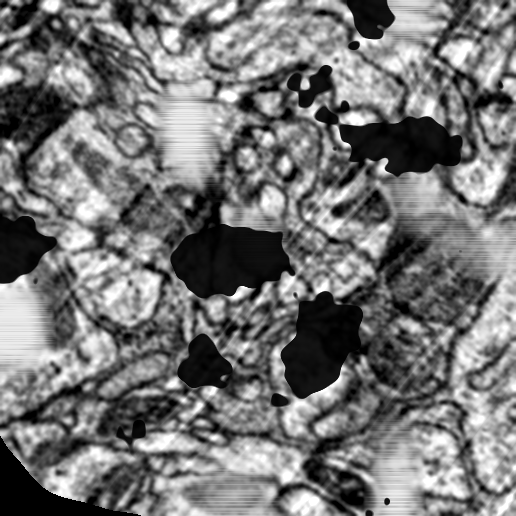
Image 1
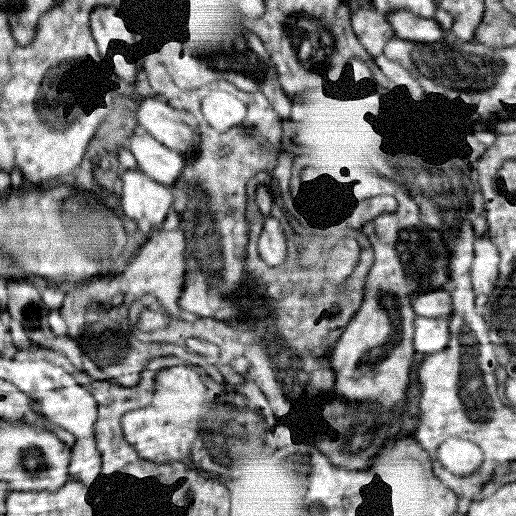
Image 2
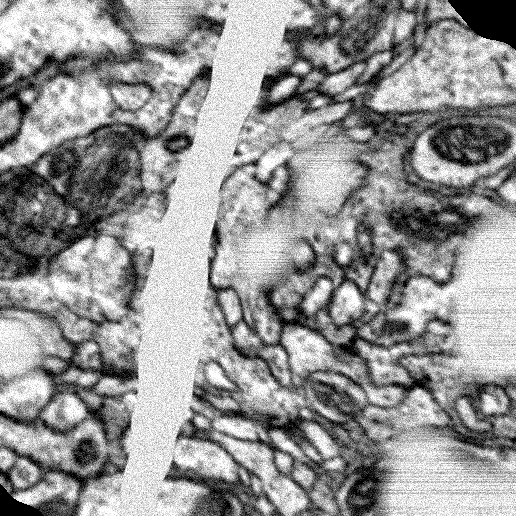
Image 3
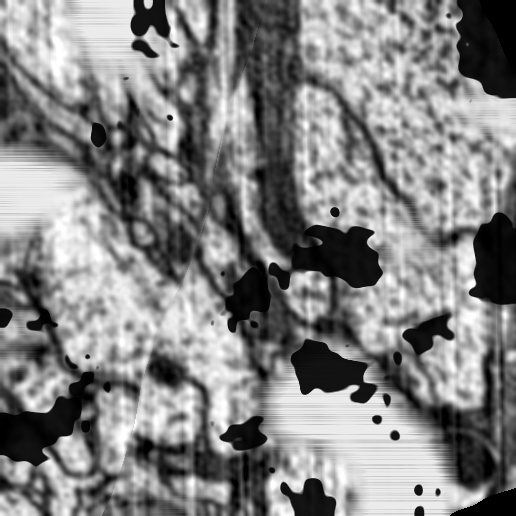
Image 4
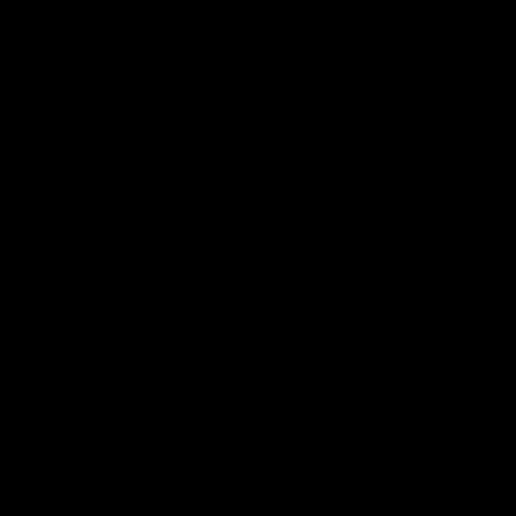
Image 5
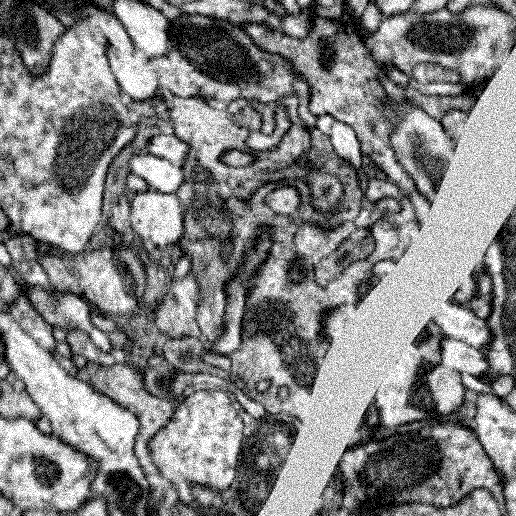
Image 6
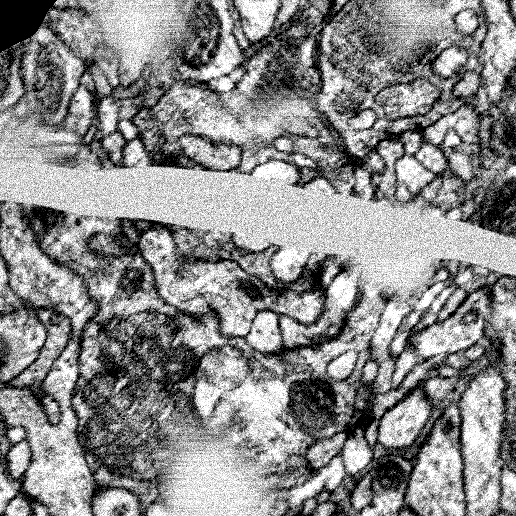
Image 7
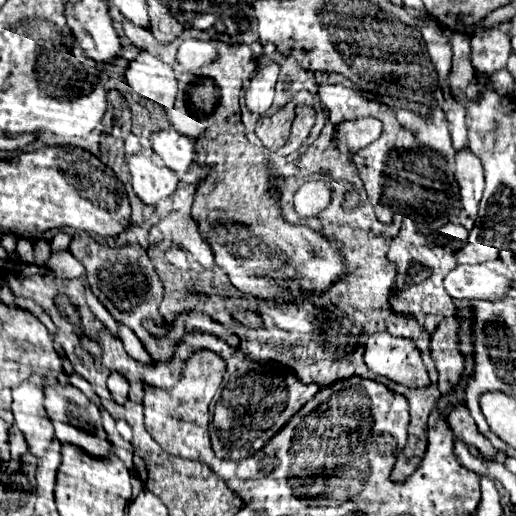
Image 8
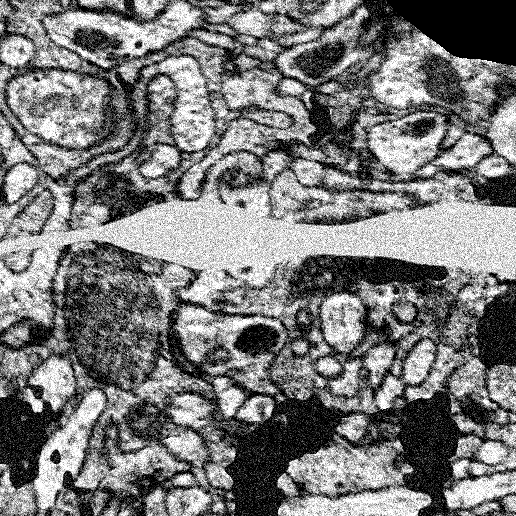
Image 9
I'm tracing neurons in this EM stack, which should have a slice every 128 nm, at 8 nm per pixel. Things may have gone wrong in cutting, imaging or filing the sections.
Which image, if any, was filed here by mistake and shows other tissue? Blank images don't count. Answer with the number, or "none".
4

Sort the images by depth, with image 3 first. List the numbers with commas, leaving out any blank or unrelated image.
3, 7, 9, 1, 6, 2, 8

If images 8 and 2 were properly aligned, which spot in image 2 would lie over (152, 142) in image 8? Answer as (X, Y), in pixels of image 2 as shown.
(154, 172)

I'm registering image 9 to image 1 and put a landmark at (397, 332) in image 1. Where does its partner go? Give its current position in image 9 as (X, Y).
(117, 210)

